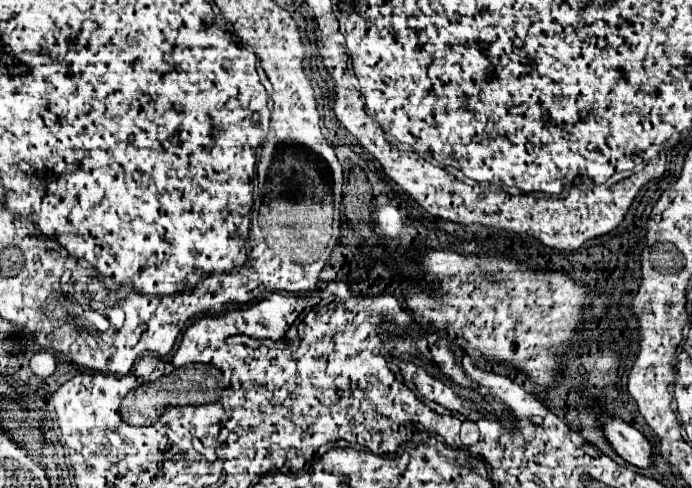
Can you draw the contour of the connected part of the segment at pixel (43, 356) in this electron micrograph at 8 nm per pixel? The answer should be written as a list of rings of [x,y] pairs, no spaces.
[[[39,352],[39,354],[35,354],[35,356],[31,358],[31,370],[33,370],[33,374],[39,376],[39,378],[51,376],[51,374],[55,372],[55,368],[57,368],[57,360],[55,360],[55,356],[49,354],[49,352]]]

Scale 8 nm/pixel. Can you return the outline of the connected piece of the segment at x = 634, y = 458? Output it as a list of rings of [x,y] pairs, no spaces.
[[[605,418],[603,432],[605,432],[609,444],[615,448],[615,452],[623,460],[627,460],[629,464],[633,464],[637,468],[651,468],[653,466],[651,444],[647,442],[647,438],[639,430],[625,424],[623,420]]]

